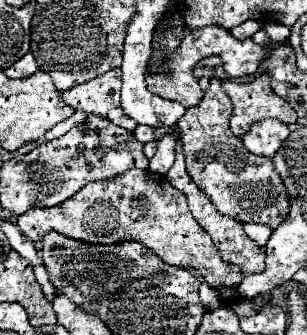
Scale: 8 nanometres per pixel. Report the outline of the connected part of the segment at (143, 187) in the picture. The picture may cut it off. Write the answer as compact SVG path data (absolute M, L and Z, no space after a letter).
M127 171L107 181L87 183L79 193L61 205L29 209L17 219L17 227L33 243L41 241L49 231L57 231L83 243L111 245L137 241L155 251L155 255L159 255L159 259L167 265L201 271L203 281L211 289L221 289L219 297L223 301L235 303L241 299L241 295L233 291L243 279L239 267L221 259L211 237L193 219L187 207L187 197L167 183L167 177L151 171Z

